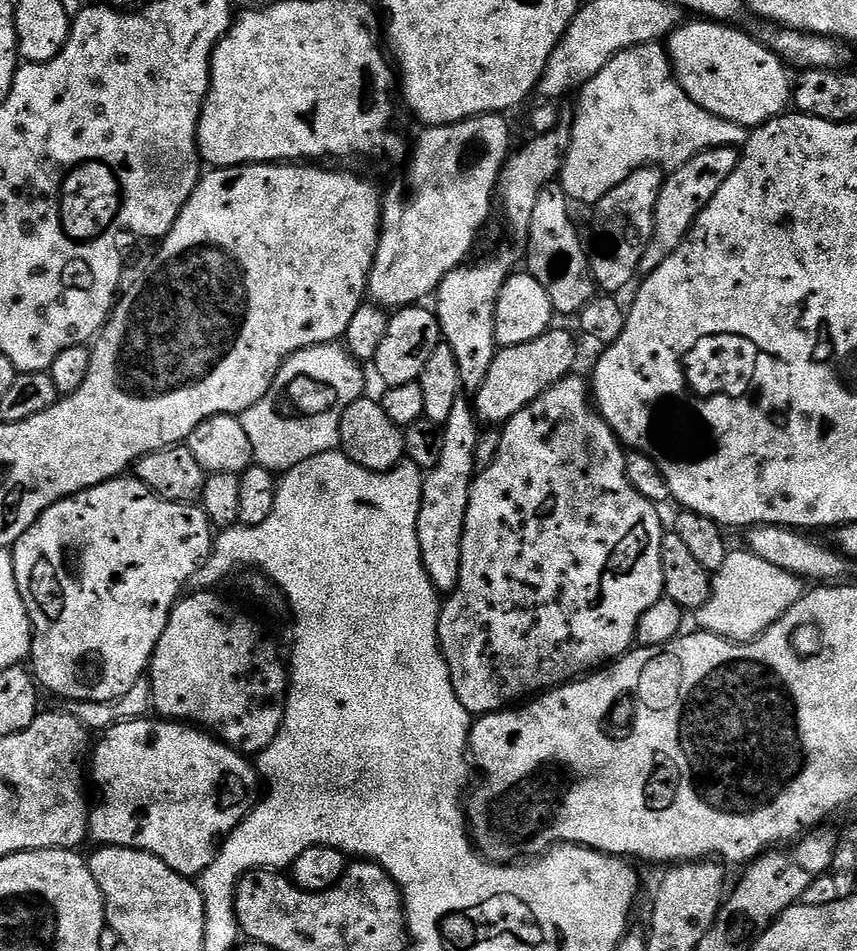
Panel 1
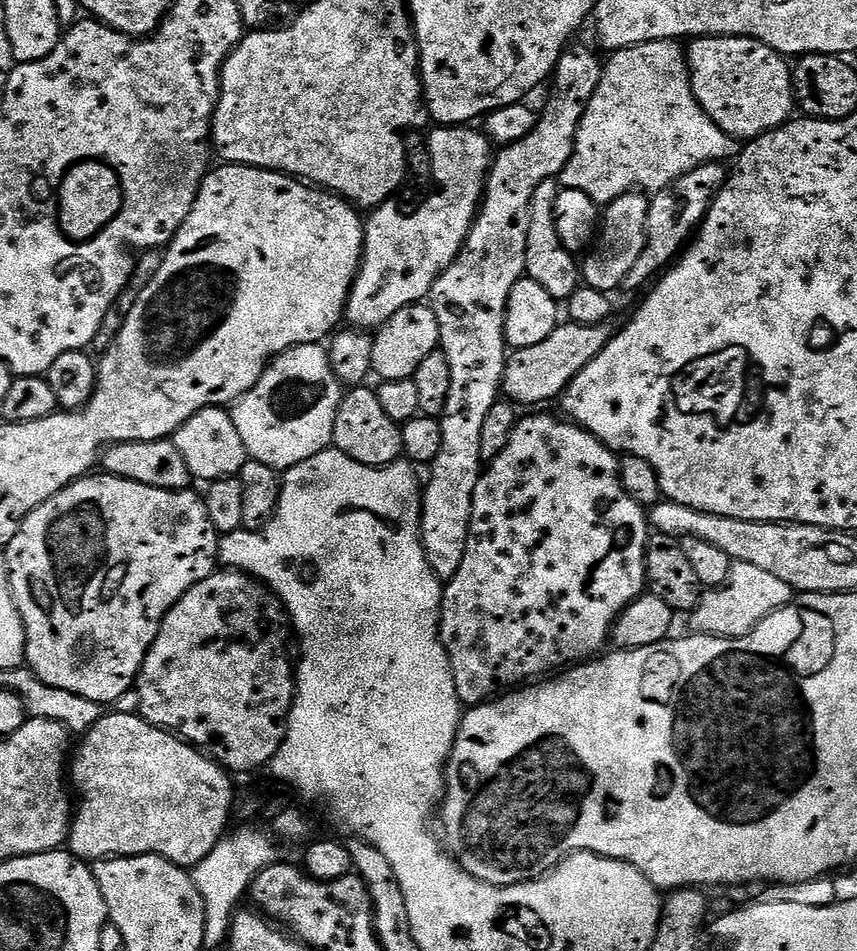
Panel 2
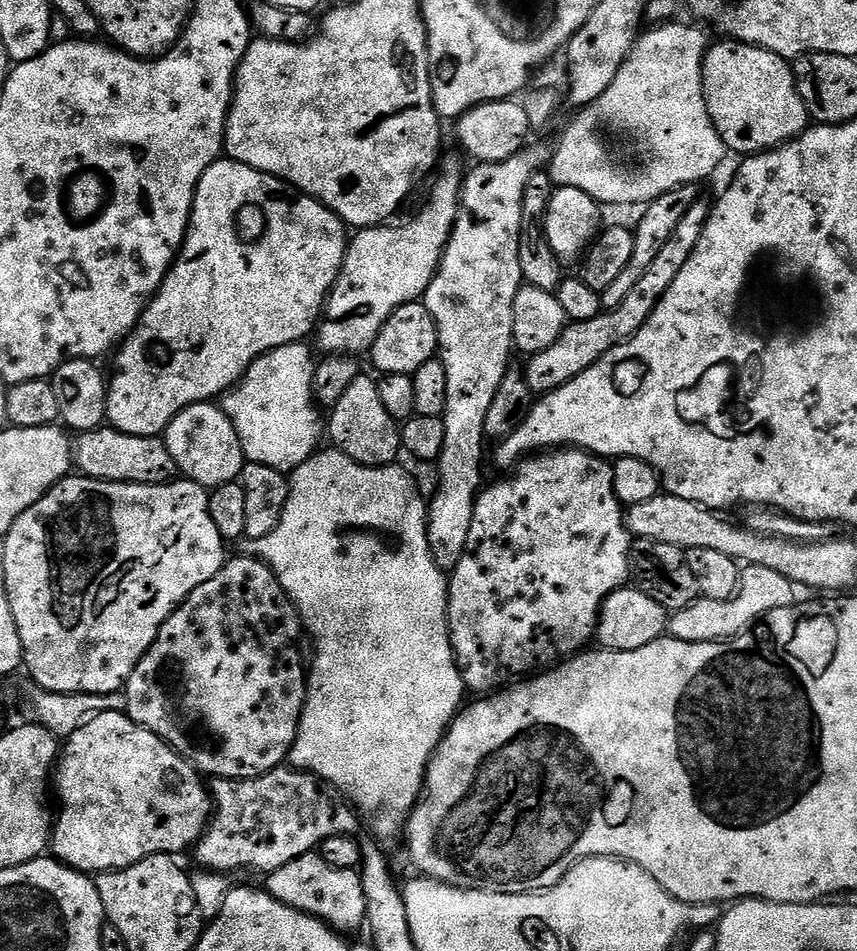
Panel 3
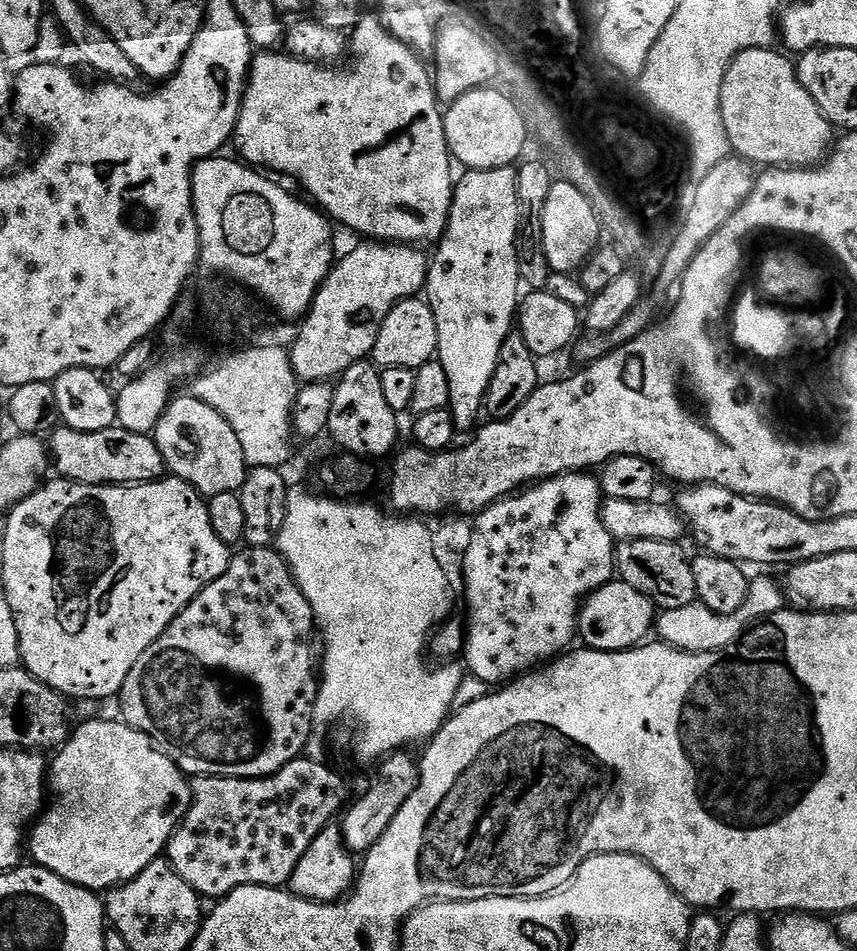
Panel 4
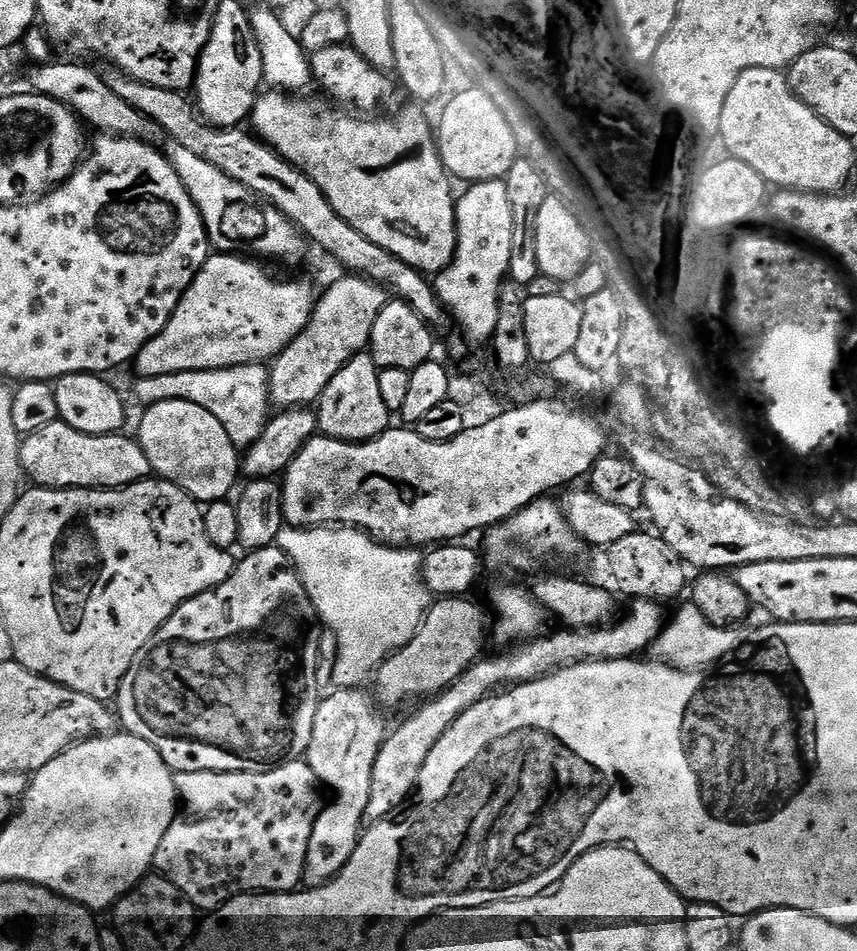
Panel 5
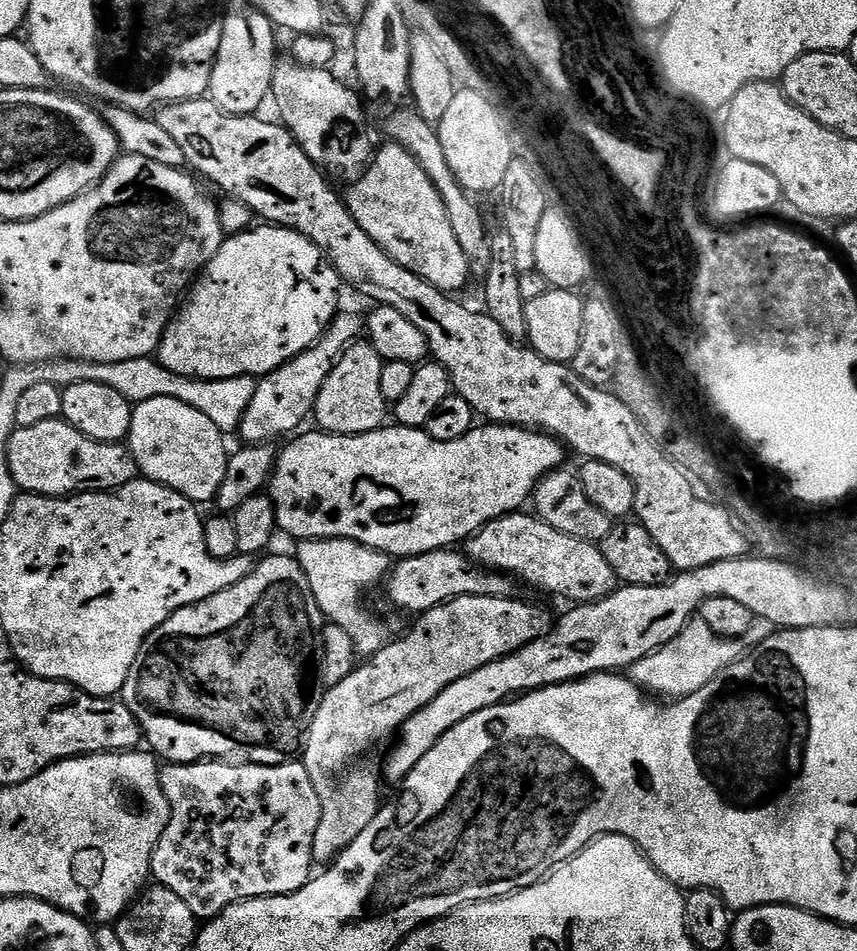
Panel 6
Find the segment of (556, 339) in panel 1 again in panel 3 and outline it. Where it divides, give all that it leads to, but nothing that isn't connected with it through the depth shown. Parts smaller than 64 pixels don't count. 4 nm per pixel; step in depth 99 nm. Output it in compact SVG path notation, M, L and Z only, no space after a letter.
M697 202L690 206L690 210L686 210L686 218L682 218L682 222L678 222L678 230L670 234L670 242L662 246L662 251L658 253L658 258L654 258L650 270L646 270L646 274L642 274L642 279L634 285L630 294L626 294L626 302L622 302L617 308L602 310L598 318L590 318L590 322L569 323L558 342L554 342L554 346L531 353L527 357L526 379L533 393L553 392L566 386L566 382L578 378L582 370L594 366L594 362L598 362L610 350L614 350L614 346L626 342L638 330L642 330L646 318L654 314L654 306L664 297L666 290L670 290L682 266L690 262L690 254L694 246L698 246L698 238L706 226L709 211L709 205L704 205L704 202Z

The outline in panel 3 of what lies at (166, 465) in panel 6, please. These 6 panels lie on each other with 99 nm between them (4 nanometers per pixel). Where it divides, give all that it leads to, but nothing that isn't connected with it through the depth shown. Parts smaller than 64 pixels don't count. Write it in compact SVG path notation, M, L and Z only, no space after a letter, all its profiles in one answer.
M215 403L195 404L182 410L172 419L162 439L170 450L170 458L174 458L176 471L181 477L209 490L239 481L240 471L246 463L244 451L230 418L226 418L226 414Z

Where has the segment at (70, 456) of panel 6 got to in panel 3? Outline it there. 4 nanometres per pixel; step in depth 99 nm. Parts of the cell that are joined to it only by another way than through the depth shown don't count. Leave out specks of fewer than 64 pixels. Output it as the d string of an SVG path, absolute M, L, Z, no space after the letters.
M111 426L75 437L74 464L85 476L119 484L170 484L178 476L174 458L170 458L170 450L160 436L135 436Z

